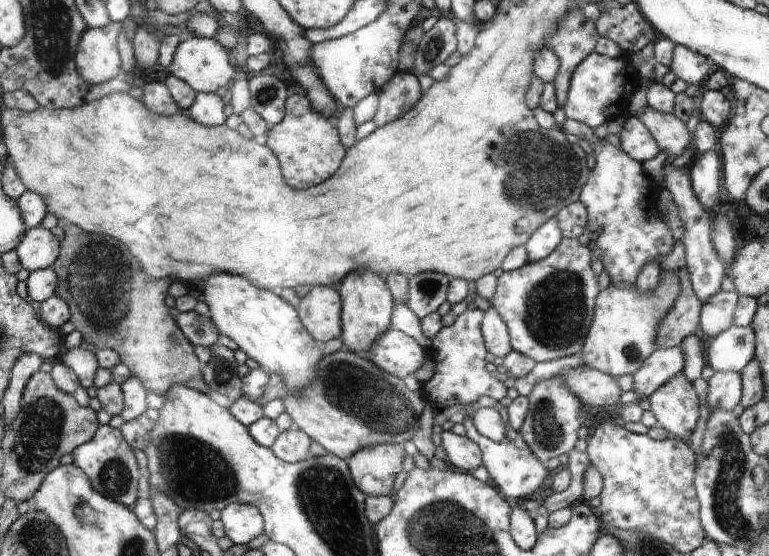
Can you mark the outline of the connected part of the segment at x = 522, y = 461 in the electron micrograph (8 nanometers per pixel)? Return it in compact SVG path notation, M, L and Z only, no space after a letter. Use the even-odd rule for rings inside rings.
M482 397L472 403L470 407L466 407L466 416L463 422L464 428L466 428L466 436L475 441L480 448L483 449L484 466L492 478L492 482L496 482L496 486L500 489L500 492L504 493L510 500L521 498L522 500L526 496L530 496L546 478L548 470L542 466L542 462L538 460L538 457L531 451L523 436L511 427L509 423L509 414L507 408L500 404L500 401L494 400L490 397ZM480 407L492 407L497 409L502 417L506 432L505 437L500 442L494 442L484 435L481 435L476 427L473 425L473 414Z

